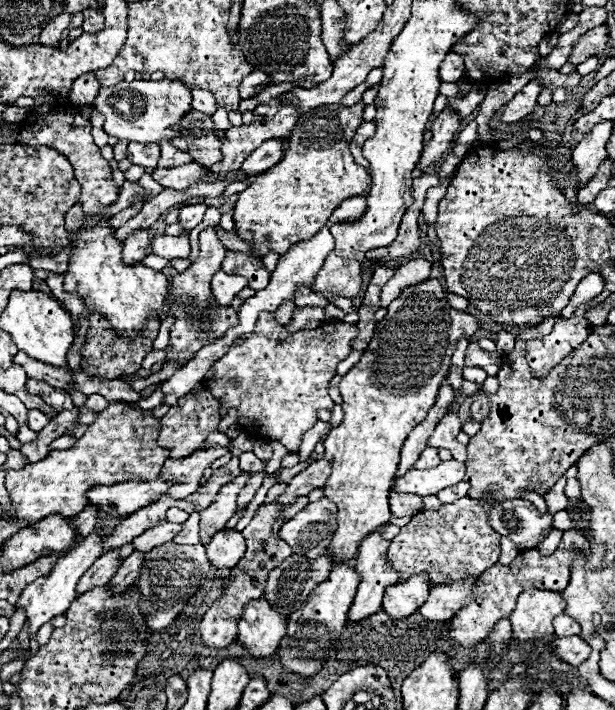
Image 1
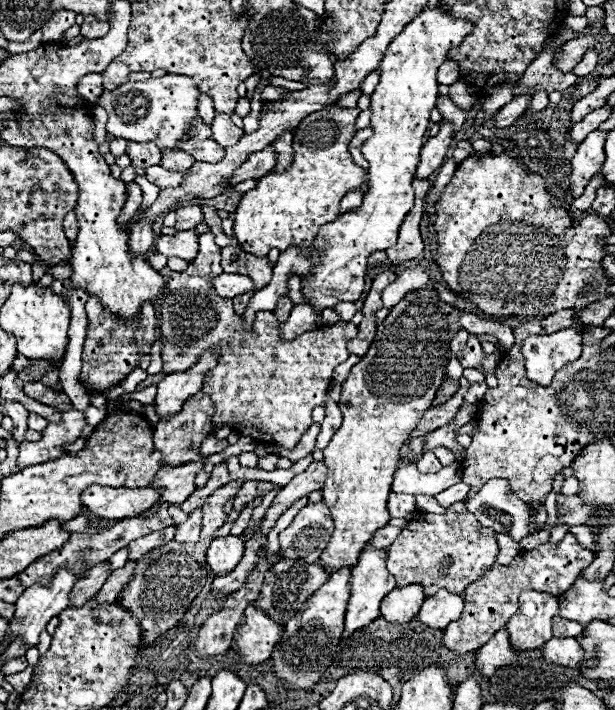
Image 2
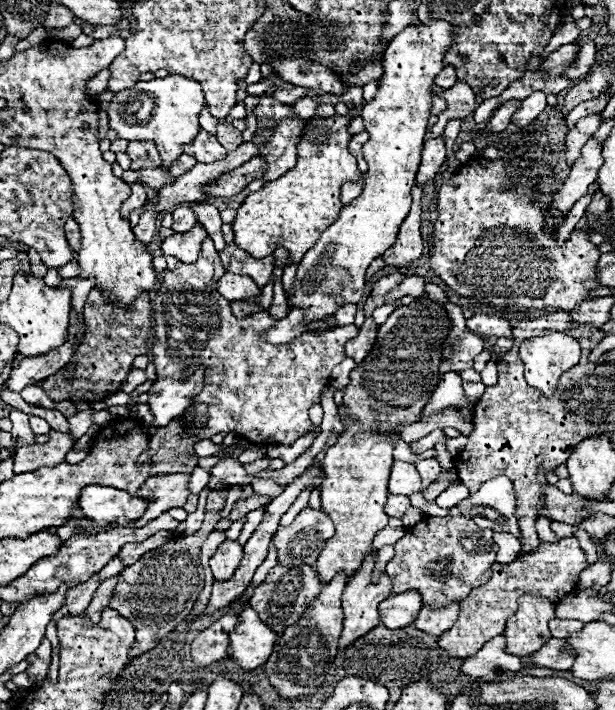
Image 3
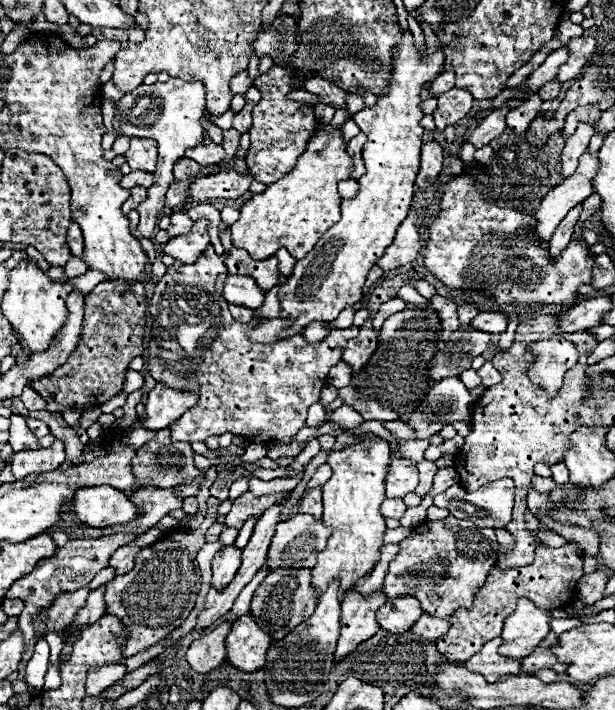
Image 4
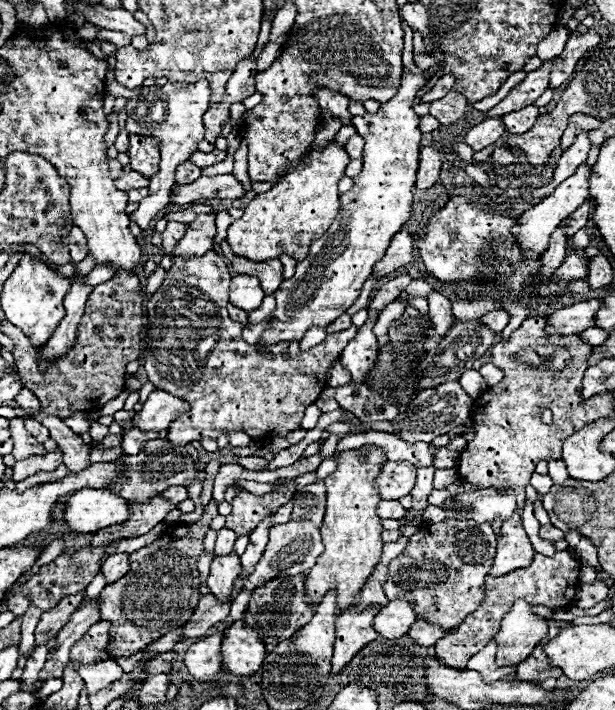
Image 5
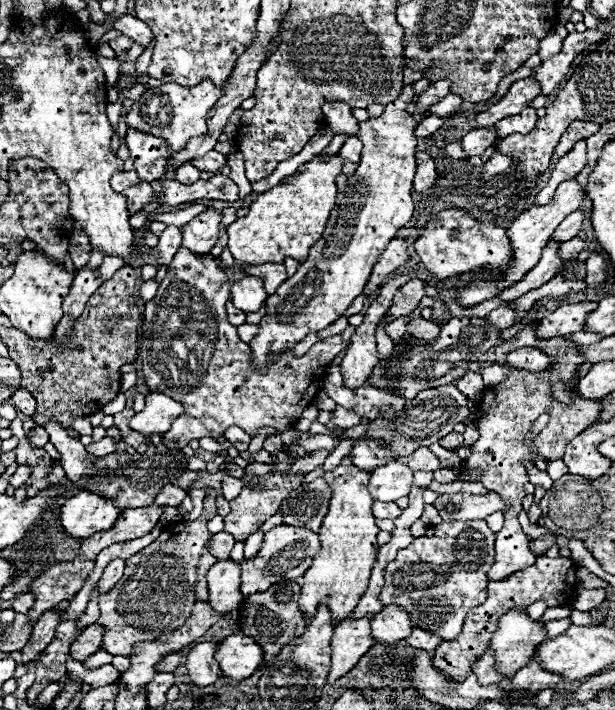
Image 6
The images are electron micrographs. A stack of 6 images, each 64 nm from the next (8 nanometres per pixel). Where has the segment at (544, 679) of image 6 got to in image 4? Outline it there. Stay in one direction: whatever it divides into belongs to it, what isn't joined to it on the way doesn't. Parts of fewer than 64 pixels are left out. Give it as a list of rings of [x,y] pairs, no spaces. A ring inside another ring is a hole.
[[[554,638],[548,646],[542,646],[542,644],[540,644],[530,656],[526,656],[526,658],[522,660],[520,672],[522,672],[522,674],[532,674],[532,676],[534,676],[534,670],[554,670],[556,674],[564,672],[564,670],[566,670],[566,664],[556,662],[556,656],[550,652],[550,646],[556,644],[556,642],[558,642],[558,640]]]

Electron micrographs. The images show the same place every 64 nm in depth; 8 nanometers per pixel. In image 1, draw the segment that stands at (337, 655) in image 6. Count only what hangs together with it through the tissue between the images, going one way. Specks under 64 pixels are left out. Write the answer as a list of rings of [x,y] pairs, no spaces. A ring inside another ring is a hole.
[[[380,530],[368,534],[358,548],[356,572],[360,572],[360,584],[354,602],[348,610],[348,624],[356,624],[382,606],[382,596],[388,586],[398,582],[398,574],[388,566],[386,558],[388,542],[382,540]]]

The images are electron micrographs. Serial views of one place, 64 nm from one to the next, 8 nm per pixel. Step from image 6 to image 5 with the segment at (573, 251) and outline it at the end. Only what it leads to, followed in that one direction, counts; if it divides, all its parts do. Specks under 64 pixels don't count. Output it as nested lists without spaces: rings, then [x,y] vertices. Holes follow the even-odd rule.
[[[576,232],[576,234],[568,240],[568,250],[572,250],[572,248],[584,250],[588,244],[590,244],[590,236],[588,236],[586,232]]]

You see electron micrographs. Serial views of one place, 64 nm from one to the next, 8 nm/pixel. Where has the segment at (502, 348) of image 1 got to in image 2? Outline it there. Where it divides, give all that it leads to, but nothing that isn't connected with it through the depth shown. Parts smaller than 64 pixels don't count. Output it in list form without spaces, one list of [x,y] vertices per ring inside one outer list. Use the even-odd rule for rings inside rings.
[[[426,286],[406,294],[400,304],[390,310],[388,318],[378,326],[368,354],[350,370],[348,380],[342,384],[338,406],[344,422],[324,450],[328,476],[322,488],[322,502],[328,504],[336,524],[328,546],[320,554],[320,566],[324,566],[328,574],[332,574],[332,570],[336,572],[336,568],[356,566],[374,532],[388,524],[386,502],[394,470],[400,462],[398,450],[408,442],[408,434],[432,406],[436,388],[440,388],[446,376],[449,342],[460,328],[474,335],[492,334],[504,350],[514,346],[510,326],[476,314],[462,314],[446,302],[440,302],[434,290]]]

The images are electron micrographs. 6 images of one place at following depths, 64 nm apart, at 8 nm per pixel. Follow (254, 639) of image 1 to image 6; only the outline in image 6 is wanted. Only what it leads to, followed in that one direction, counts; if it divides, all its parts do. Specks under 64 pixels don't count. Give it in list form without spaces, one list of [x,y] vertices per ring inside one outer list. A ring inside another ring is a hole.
[[[242,632],[230,634],[218,644],[216,660],[220,664],[220,672],[232,680],[248,678],[264,662],[262,648]]]

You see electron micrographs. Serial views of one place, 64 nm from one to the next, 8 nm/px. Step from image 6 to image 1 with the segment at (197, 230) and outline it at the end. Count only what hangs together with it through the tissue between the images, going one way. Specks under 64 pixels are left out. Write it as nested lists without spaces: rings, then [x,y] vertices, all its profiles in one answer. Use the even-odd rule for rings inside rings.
[[[156,234],[154,242],[150,244],[152,252],[172,260],[172,258],[188,258],[192,248],[190,248],[190,238],[188,234],[180,234],[180,236],[168,236],[168,234]]]

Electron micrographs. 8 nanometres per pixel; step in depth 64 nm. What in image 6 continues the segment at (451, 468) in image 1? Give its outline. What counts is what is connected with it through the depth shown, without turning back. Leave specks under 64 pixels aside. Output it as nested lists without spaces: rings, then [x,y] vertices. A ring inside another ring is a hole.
[[[390,462],[375,469],[368,484],[368,492],[374,500],[394,502],[408,496],[412,486],[412,470],[406,464]]]

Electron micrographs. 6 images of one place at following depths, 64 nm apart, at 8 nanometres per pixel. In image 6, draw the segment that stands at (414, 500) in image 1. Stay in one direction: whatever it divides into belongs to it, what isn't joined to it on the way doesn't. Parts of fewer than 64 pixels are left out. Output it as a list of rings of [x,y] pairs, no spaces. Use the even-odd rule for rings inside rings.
[[[380,502],[372,504],[372,512],[376,518],[390,518],[390,520],[394,520],[402,514],[402,510],[396,504],[380,504]]]

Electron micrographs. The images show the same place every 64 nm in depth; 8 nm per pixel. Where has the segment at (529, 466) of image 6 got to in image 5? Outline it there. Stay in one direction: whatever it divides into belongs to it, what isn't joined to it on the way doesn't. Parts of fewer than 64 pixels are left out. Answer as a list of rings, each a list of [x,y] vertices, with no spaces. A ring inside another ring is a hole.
[[[534,472],[534,474],[532,474],[532,480],[530,480],[530,484],[536,488],[537,492],[544,495],[548,493],[550,488],[552,488],[553,481],[549,476],[544,476],[544,474],[538,474],[538,472]]]

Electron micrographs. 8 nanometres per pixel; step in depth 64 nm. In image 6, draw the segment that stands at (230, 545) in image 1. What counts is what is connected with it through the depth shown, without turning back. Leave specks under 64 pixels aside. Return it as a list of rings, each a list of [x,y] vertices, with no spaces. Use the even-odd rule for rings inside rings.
[[[232,560],[216,562],[208,574],[208,602],[222,618],[230,618],[230,612],[244,600],[240,594],[240,566]]]

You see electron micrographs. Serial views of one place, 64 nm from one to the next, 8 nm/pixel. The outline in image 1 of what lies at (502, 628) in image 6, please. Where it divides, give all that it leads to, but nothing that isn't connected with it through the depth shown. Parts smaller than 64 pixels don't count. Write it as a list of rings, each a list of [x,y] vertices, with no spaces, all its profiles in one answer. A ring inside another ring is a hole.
[[[526,590],[518,596],[518,606],[510,616],[512,636],[518,642],[534,642],[554,634],[552,620],[564,612],[560,592]]]

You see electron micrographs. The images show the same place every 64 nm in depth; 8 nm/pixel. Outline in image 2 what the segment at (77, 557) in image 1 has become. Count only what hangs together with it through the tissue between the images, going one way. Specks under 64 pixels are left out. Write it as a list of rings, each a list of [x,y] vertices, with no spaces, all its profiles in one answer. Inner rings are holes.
[[[62,568],[62,570],[54,576],[54,580],[52,580],[52,584],[50,584],[48,588],[44,588],[44,586],[40,586],[40,584],[30,586],[30,588],[18,598],[18,602],[16,602],[16,612],[14,612],[14,618],[12,618],[10,624],[8,624],[8,632],[6,632],[4,640],[10,638],[10,642],[14,642],[14,640],[20,638],[26,650],[38,646],[38,636],[40,636],[40,632],[46,628],[46,624],[50,622],[50,618],[58,616],[62,610],[68,608],[68,602],[70,602],[68,594],[70,594],[70,590],[72,590],[72,586],[74,586],[76,580],[78,580],[76,574],[72,574],[72,572],[68,572],[66,568]]]

